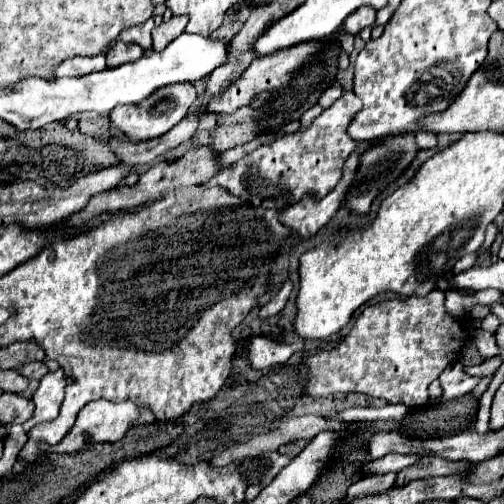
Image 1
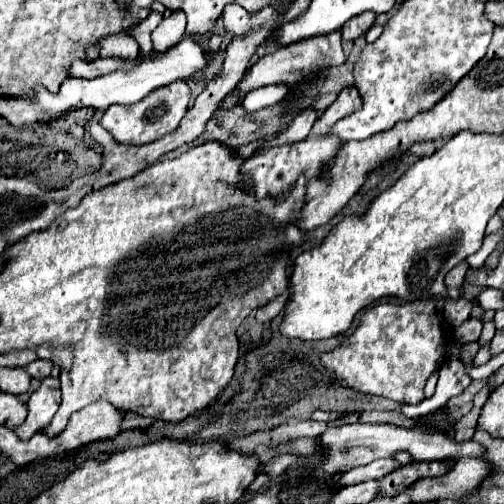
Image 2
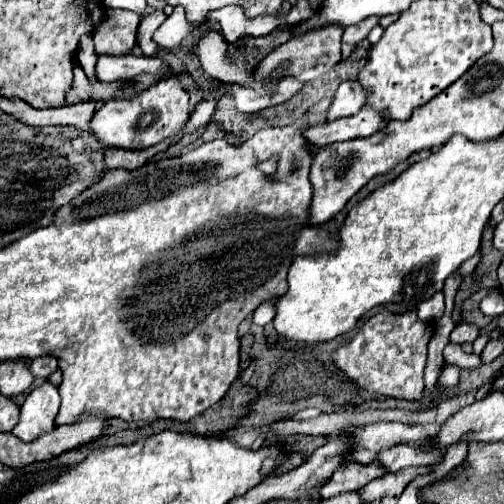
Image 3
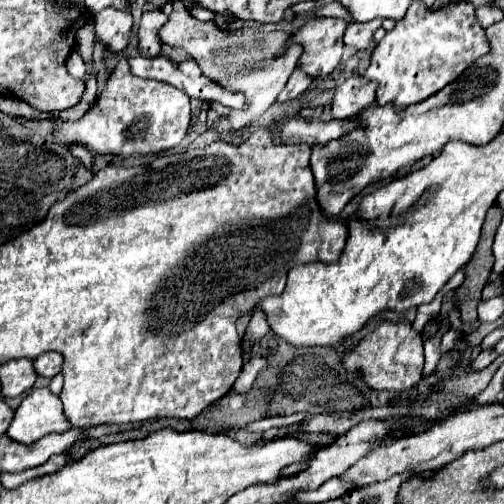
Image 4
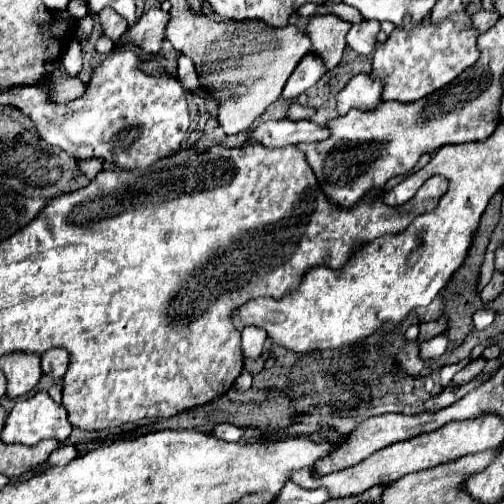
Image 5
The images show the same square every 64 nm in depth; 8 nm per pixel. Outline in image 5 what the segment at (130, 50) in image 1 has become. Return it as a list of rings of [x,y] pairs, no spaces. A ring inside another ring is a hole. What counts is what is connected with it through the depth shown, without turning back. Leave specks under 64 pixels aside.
[[[104,8],[98,18],[100,18],[100,26],[102,26],[104,36],[108,36],[114,44],[118,44],[120,36],[128,30],[126,18],[120,16],[120,14],[118,14],[116,10],[112,10],[112,8]]]

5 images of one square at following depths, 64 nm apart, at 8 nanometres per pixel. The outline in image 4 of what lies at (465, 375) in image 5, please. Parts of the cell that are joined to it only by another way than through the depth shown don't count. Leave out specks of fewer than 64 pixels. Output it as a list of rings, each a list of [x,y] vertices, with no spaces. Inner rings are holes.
[[[494,348],[482,350],[482,352],[478,354],[478,358],[472,362],[472,368],[474,368],[474,370],[482,370],[482,368],[486,368],[490,362],[494,362],[496,358],[498,358],[498,354],[494,352]]]

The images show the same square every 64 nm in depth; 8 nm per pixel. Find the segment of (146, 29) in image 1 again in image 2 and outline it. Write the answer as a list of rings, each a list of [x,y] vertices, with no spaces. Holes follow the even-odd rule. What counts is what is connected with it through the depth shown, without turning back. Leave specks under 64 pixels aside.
[[[152,12],[142,24],[134,26],[128,34],[132,34],[136,38],[136,42],[140,42],[140,48],[142,48],[142,56],[150,56],[152,54],[152,40],[150,40],[150,34],[152,30],[162,22],[162,14],[158,12]]]

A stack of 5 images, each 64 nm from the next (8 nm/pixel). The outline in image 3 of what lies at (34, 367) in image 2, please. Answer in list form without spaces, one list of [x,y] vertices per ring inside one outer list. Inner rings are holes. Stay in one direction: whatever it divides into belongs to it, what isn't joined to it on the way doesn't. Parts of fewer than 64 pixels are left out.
[[[44,356],[44,358],[34,358],[30,360],[30,372],[32,376],[38,378],[48,378],[56,368],[58,368],[58,360],[54,356]]]

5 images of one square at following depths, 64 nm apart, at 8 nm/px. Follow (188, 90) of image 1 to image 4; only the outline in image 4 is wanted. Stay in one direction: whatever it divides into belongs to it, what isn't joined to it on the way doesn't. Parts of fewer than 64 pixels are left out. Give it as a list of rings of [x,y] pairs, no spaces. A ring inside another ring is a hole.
[[[122,56],[112,70],[112,76],[106,80],[106,84],[100,90],[100,100],[90,108],[88,114],[84,114],[82,120],[78,122],[62,122],[62,120],[52,120],[58,130],[58,140],[62,144],[82,144],[90,148],[94,154],[100,156],[120,156],[120,158],[130,158],[130,156],[140,156],[148,152],[164,152],[180,144],[180,140],[186,136],[188,126],[190,126],[190,96],[168,82],[160,80],[144,80],[138,78],[130,72],[126,56]]]

